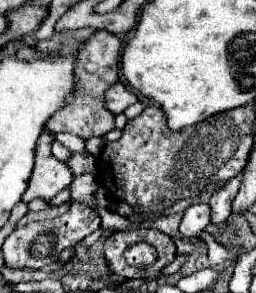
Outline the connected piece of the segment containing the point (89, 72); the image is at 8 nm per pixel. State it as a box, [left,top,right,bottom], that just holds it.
[47,31,121,139]

